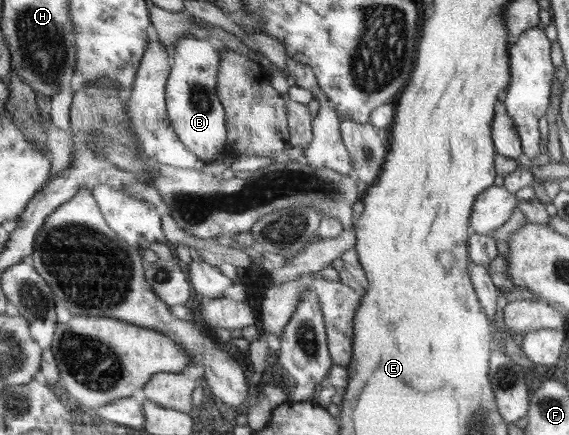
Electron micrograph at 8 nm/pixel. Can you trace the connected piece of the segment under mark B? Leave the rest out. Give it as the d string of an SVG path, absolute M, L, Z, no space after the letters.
M194 36L180 37L173 51L170 79L167 80L167 113L175 125L175 132L187 149L200 160L210 162L218 154L230 152L227 142L225 110L217 91L217 74L224 46L207 39Z

